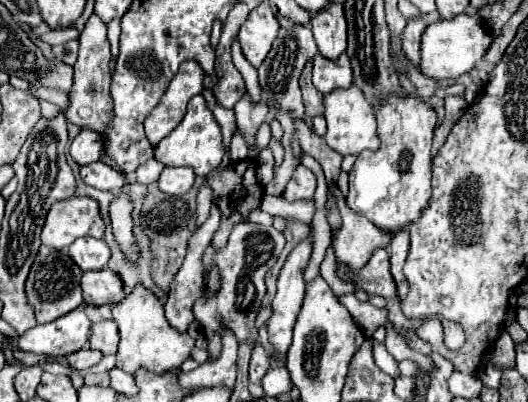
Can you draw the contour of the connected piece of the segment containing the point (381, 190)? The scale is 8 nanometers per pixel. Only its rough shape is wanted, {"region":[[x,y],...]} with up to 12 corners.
{"region":[[389,97],[381,147],[349,173],[347,207],[381,231],[431,197],[433,107]]}

